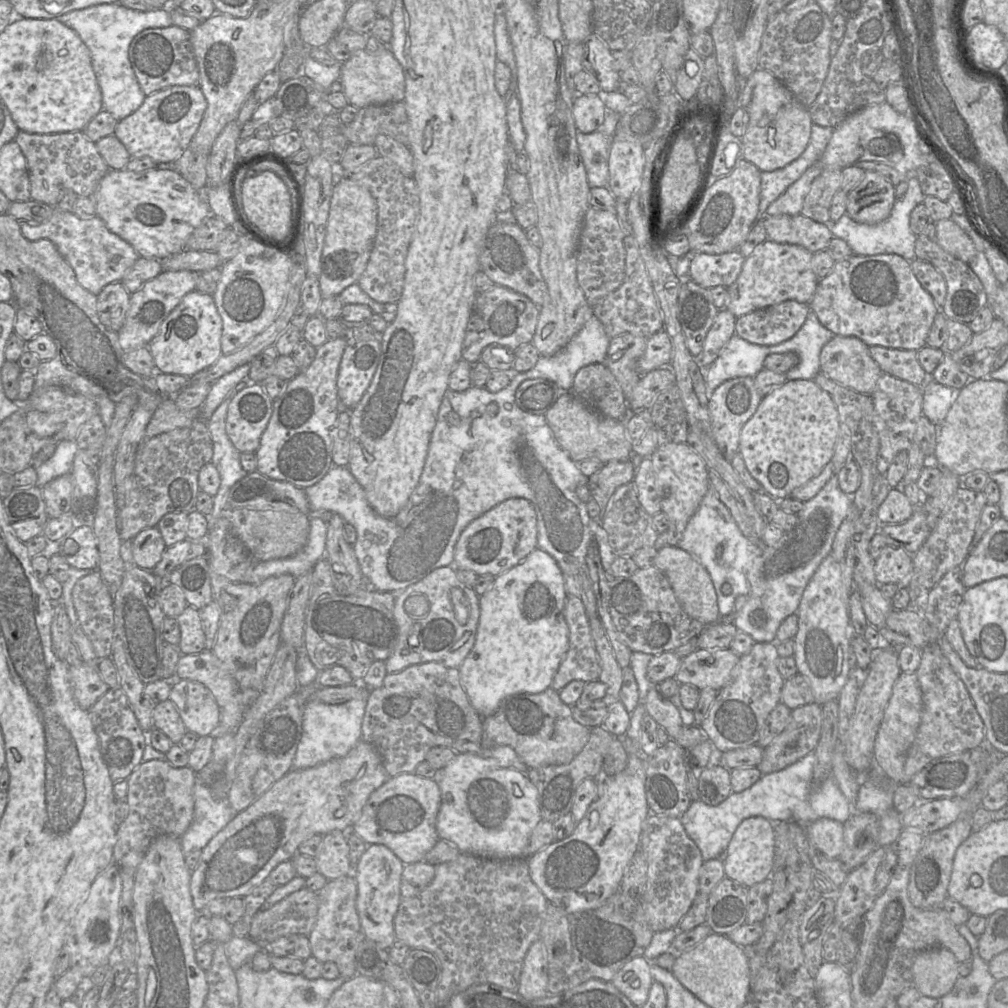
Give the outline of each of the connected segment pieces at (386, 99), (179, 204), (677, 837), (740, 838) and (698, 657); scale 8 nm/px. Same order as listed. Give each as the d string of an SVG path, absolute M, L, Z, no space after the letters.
M388 45L382 51L368 52L364 49L354 53L341 64L339 81L348 104L358 109L369 105L401 102L405 97L404 71Z
M155 168L133 172L127 169L110 169L100 180L92 197L97 216L105 222L107 228L131 244L140 257L147 259L161 260L183 251L188 237L211 214L203 193L175 170Z
M649 814L642 824L640 851L647 862L647 879L641 897L650 929L675 929L699 893L699 870L703 864L700 849L686 833L680 818Z
M761 816L744 819L737 827L722 857L725 876L746 888L763 882L772 874L774 847L773 822Z
M697 649L690 655L684 657L679 670L675 676L680 684L690 684L700 691L704 688L720 690L726 686L730 680L732 671L737 665L740 656L731 649Z

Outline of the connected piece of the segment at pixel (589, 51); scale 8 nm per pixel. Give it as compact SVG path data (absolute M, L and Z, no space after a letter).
M591 33L583 44L583 70L596 78L602 91L618 91L621 80L619 73L612 67L612 51L594 33Z

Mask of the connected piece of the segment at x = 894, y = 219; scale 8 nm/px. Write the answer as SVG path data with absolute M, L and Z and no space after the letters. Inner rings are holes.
M910 175L907 179L908 188L903 197L896 199L890 215L878 224L864 224L854 221L848 214L844 214L836 222L831 220L827 225L834 237L843 239L852 249L855 255L873 256L879 254L897 254L911 262L916 258L915 243L917 235L910 228L910 214L912 210L923 203L923 194L920 183L915 175Z

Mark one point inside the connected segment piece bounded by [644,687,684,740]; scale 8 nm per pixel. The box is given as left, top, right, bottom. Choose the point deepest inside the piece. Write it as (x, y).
(662, 710)

